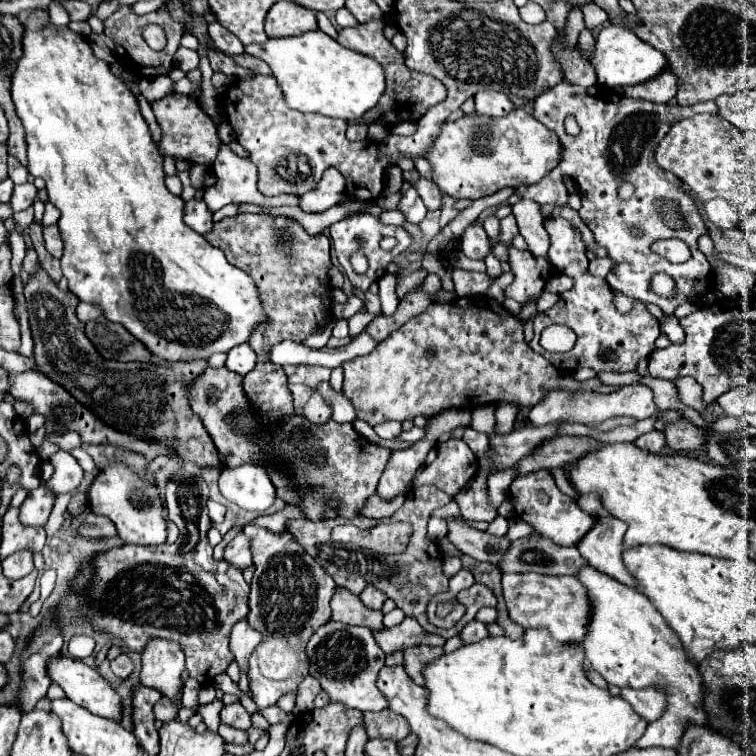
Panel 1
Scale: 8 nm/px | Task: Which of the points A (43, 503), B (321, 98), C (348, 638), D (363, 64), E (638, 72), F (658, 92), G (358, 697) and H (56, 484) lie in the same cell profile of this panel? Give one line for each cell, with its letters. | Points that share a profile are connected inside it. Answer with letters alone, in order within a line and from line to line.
A
B D
C G
E
F
H

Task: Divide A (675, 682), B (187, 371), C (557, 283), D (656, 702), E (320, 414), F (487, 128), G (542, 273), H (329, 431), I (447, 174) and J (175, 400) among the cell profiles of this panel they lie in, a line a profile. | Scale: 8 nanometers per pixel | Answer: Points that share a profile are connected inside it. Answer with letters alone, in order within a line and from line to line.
A
B J
C
D
E
F I
G
H

